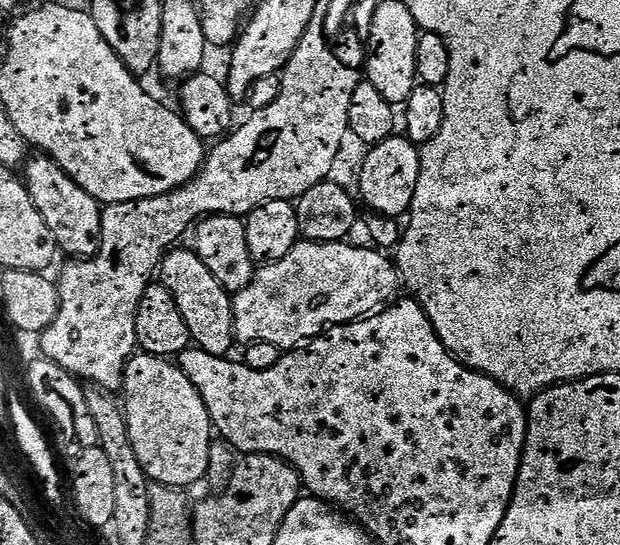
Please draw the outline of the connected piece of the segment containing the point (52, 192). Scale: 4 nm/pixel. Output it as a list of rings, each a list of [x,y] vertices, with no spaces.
[[[35,156],[26,163],[27,178],[25,185],[31,194],[37,212],[45,220],[49,232],[53,232],[56,247],[75,260],[94,258],[99,253],[99,242],[103,238],[103,212],[100,202],[85,188],[77,185],[53,159]]]

